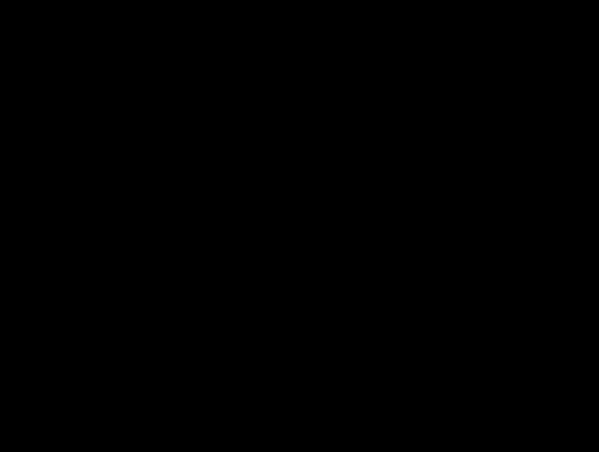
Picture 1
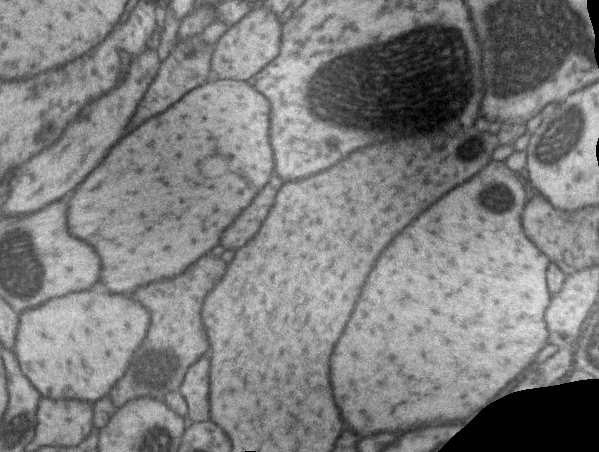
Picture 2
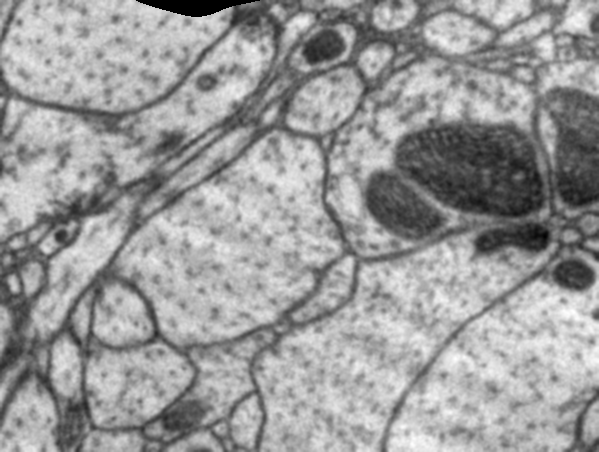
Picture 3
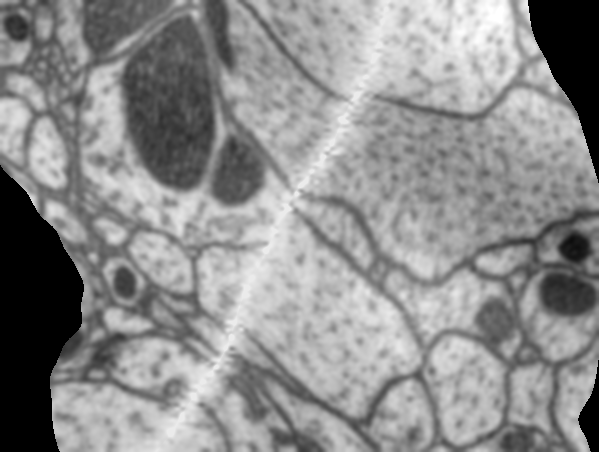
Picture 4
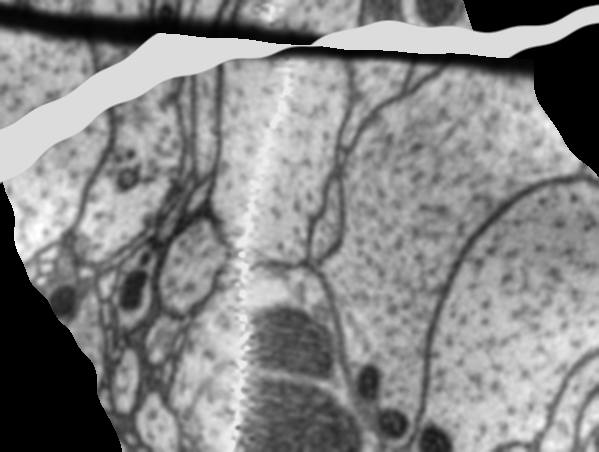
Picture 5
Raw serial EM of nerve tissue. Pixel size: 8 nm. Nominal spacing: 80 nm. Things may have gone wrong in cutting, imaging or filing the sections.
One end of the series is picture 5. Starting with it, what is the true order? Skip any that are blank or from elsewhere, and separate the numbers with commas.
5, 3, 4, 2

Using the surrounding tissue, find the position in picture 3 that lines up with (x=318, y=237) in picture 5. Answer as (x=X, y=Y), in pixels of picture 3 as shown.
(x=338, y=274)

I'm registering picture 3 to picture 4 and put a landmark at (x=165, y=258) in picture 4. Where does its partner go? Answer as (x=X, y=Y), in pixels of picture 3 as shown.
(x=334, y=102)

